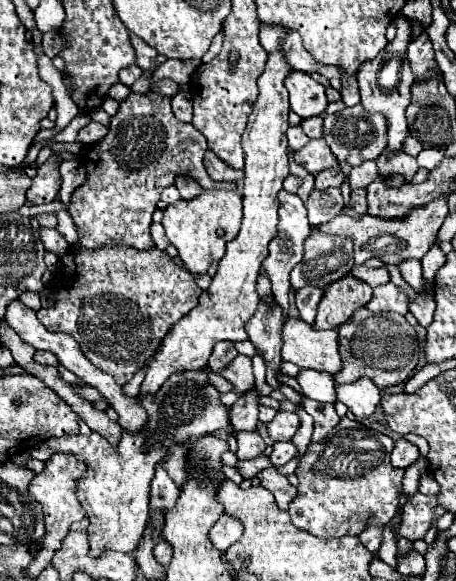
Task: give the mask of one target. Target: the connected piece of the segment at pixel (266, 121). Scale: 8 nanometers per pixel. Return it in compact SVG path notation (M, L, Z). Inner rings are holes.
M280 52L268 56L266 70L258 78L258 98L254 102L254 110L248 118L246 132L242 134L242 148L246 152L244 164L244 214L242 224L234 240L228 242L226 254L218 264L218 272L212 278L208 290L204 290L198 298L198 306L184 314L180 322L176 322L170 334L164 338L158 354L148 364L146 378L142 382L142 394L156 394L164 380L176 370L200 370L206 366L214 344L220 341L248 340L244 324L254 316L260 296L256 292L256 278L262 270L262 262L268 256L268 242L276 236L278 224L278 198L276 194L282 190L284 178L288 172L286 158L286 130L288 130L288 90L284 88L284 78L290 72L290 66L284 62Z

